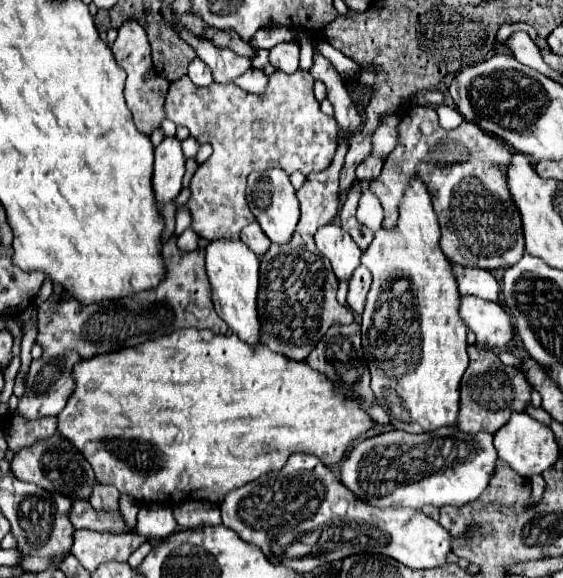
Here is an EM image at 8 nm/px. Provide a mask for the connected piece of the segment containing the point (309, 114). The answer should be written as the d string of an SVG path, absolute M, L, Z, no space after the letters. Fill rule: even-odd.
M295 71L291 75L287 73L273 73L269 75L269 83L265 93L247 93L239 89L235 83L213 83L209 87L199 89L191 83L189 77L181 77L179 81L173 81L165 99L165 111L167 119L171 119L175 125L185 125L189 129L189 135L195 137L201 143L201 133L207 133L205 141L211 143L213 153L211 157L195 171L191 179L189 189L191 197L187 201L187 209L191 213L191 229L203 237L203 239L239 239L239 231L253 223L255 217L251 217L251 211L245 201L245 181L251 171L263 171L269 167L279 167L285 173L301 171L303 175L323 171L331 165L335 149L339 145L339 129L337 121L333 117L327 117L319 109L319 101L313 95L313 83L315 79L307 71Z

